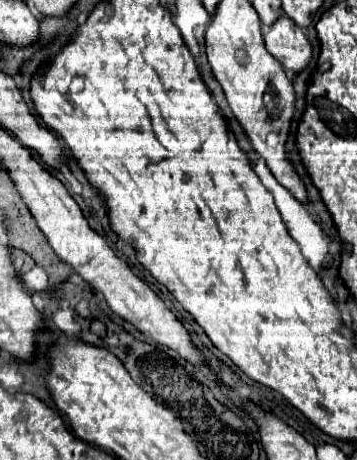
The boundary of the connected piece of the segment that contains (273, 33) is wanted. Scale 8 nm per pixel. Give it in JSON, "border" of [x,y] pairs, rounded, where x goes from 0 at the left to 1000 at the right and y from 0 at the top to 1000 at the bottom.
{"border":[[[787,35],[765,57],[737,57],[737,78],[748,113],[770,122],[798,152],[838,161],[866,143],[877,126],[877,100],[849,65],[804,35]]]}

